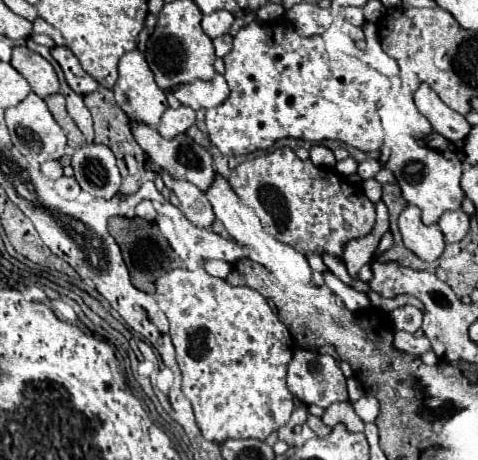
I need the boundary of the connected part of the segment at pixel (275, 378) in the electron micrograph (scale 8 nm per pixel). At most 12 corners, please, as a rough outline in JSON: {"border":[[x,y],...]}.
{"border":[[205,269],[155,299],[205,439],[267,439],[293,411],[293,339]]}

